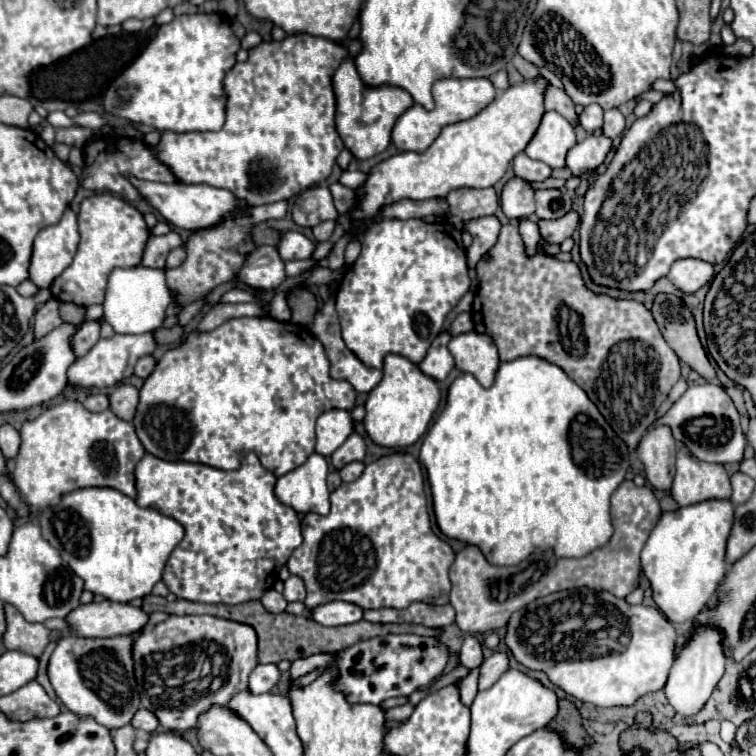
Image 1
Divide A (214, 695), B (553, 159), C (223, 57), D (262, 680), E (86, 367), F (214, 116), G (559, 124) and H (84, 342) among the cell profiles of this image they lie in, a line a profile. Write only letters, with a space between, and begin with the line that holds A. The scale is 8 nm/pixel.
A
B G
C F
D
E
H

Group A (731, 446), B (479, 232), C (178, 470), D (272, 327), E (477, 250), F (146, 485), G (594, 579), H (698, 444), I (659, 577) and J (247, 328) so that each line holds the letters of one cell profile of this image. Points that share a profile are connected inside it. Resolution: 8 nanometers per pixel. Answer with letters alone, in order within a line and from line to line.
A H
B E
C F
D J
G
I

